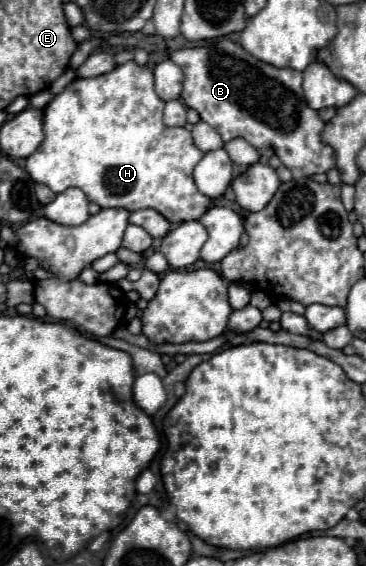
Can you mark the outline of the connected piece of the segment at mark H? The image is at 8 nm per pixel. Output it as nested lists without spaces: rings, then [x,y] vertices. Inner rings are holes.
[[[127,61],[117,65],[111,73],[75,79],[63,93],[55,95],[45,107],[45,141],[27,157],[27,173],[33,181],[51,187],[55,193],[63,193],[69,187],[79,187],[91,203],[99,207],[123,207],[129,211],[155,209],[171,223],[197,221],[213,205],[213,201],[199,193],[193,181],[193,169],[201,161],[203,151],[193,143],[191,133],[185,127],[165,127],[163,105],[153,89],[153,71],[147,65]]]

